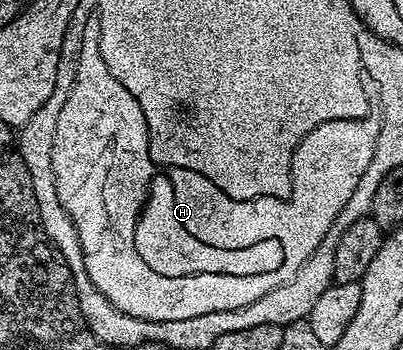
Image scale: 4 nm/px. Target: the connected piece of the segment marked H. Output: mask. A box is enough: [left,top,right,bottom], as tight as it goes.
[52,16,376,320]

